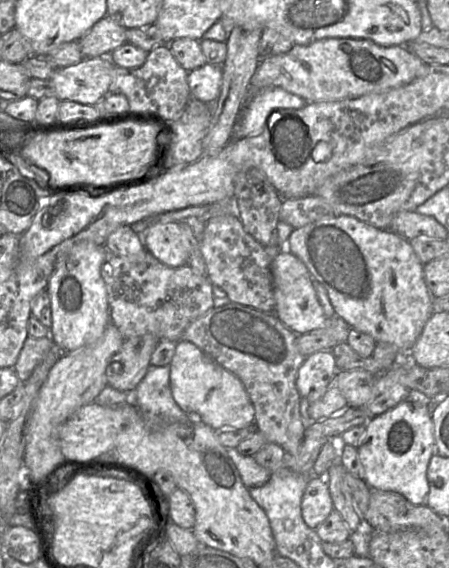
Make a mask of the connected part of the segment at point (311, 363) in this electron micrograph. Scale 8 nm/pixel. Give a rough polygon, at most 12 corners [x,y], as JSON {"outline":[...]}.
{"outline":[[331,351],[307,356],[296,388],[309,403],[320,399],[337,374]]}

